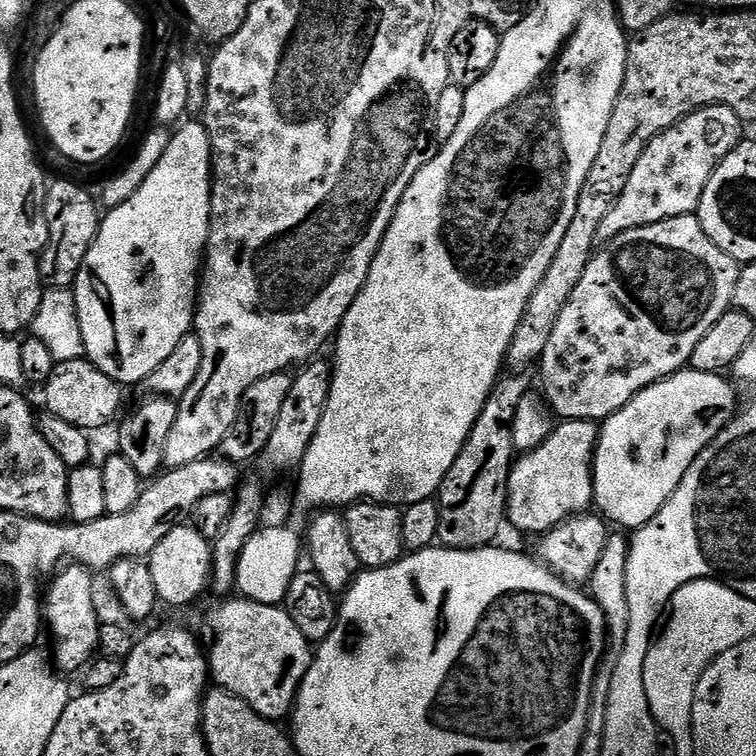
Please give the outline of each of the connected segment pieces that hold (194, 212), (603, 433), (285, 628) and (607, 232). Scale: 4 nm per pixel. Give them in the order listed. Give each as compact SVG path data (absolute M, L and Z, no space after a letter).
M184 122L171 133L171 140L166 152L158 162L150 176L142 183L129 201L123 202L117 208L107 209L106 215L101 219L100 229L86 254L80 273L76 275L74 295L76 297L76 309L78 310L80 325L82 326L82 338L84 342L84 356L102 374L106 374L111 380L121 386L147 381L148 376L174 354L174 346L182 342L182 338L193 331L196 319L196 305L198 303L198 289L202 279L202 265L206 259L208 246L208 229L212 226L212 142L208 137L208 129L203 123L188 124Z
M678 371L672 376L667 376L665 380L659 380L657 384L652 384L646 390L642 390L633 400L626 402L626 406L622 406L622 410L618 410L599 425L596 437L596 454L593 457L592 488L595 507L597 509L600 507L598 509L599 515L605 521L611 522L613 525L615 525L614 523L621 524L622 527L628 528L624 530L635 530L644 527L646 522L650 522L654 518L654 514L658 514L658 510L662 510L662 506L666 506L666 502L674 494L674 490L678 490L682 478L686 478L694 458L698 458L698 454L702 454L702 450L706 450L706 446L710 446L710 442L714 442L717 434L734 419L738 411L736 392L732 389L733 381L724 379L728 378L718 372Z
M224 598L220 605L213 610L212 616L204 620L206 627L212 631L212 648L210 644L210 672L221 689L242 698L262 718L273 722L280 722L291 717L296 707L296 700L300 694L304 680L312 665L314 655L313 645L298 630L294 618L290 618L287 607L274 604L263 604L253 600Z
M715 104L690 113L674 127L658 134L658 138L642 150L642 158L638 158L638 166L634 166L630 182L626 182L626 190L622 190L622 198L618 198L610 214L602 218L602 226L598 226L599 243L608 244L618 238L618 234L626 234L626 230L675 216L693 215L699 209L706 182L710 182L716 167L742 143L740 128L742 121L734 110Z

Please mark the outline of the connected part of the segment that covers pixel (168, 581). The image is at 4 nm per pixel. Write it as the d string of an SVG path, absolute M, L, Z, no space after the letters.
M181 526L170 530L158 546L154 546L151 556L147 557L150 574L154 578L154 587L158 589L160 604L169 604L172 608L184 608L192 604L210 588L212 578L213 545L198 530L191 526Z

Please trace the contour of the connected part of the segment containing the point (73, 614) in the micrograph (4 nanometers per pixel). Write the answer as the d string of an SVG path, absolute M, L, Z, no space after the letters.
M68 562L55 573L52 593L46 596L46 620L52 623L52 640L56 649L50 656L61 673L87 669L97 655L100 646L102 617L96 613L96 596L92 593L93 569Z

